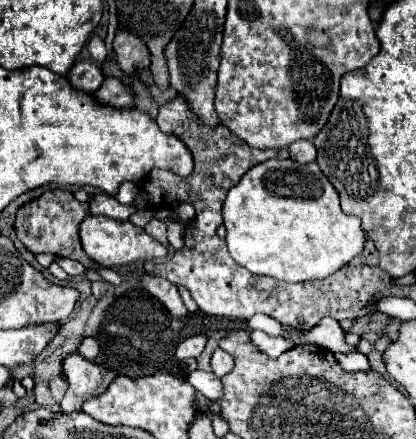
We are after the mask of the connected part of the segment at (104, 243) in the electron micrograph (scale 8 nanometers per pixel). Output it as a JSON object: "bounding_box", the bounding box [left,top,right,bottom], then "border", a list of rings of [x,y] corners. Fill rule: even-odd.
{"bounding_box":[81,216,167,268],"border":[[[87,216],[81,222],[81,244],[85,254],[107,268],[119,268],[137,260],[153,260],[153,258],[163,258],[167,256],[167,248],[153,240],[143,228],[133,226],[129,220],[113,220],[105,216]]]}

